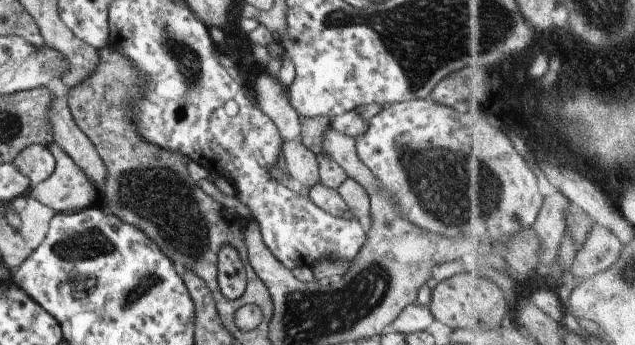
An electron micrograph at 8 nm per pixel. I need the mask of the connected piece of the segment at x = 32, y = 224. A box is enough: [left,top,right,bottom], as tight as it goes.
[19,199,54,251]

